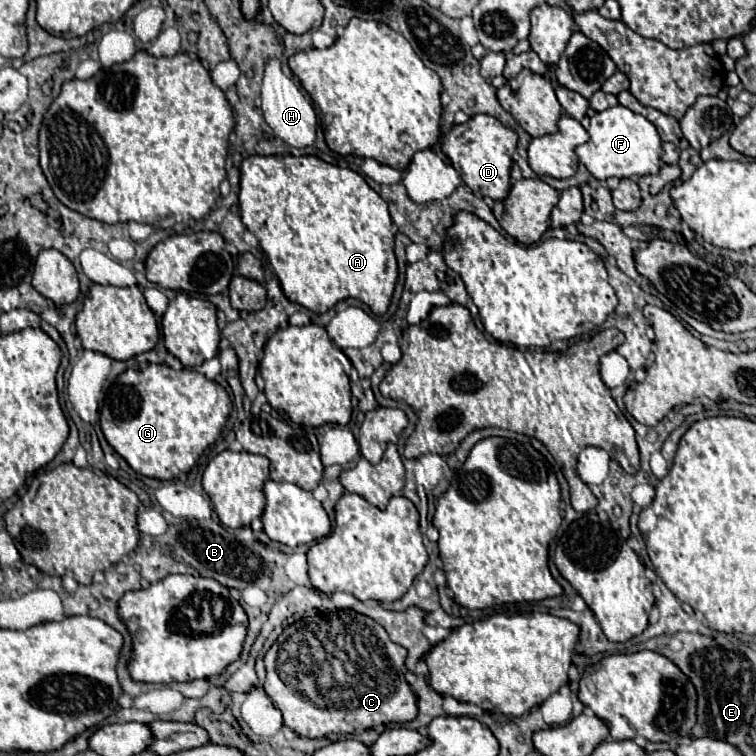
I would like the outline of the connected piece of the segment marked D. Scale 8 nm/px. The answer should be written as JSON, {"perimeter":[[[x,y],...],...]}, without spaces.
{"perimeter":[[[472,115],[466,123],[454,125],[444,135],[442,151],[446,157],[450,157],[452,167],[460,173],[462,181],[472,189],[472,193],[502,201],[510,189],[510,167],[516,141],[516,133],[506,129],[498,119],[490,115]]]}

